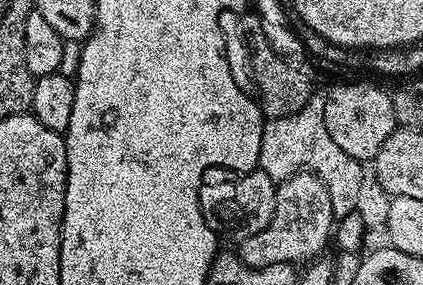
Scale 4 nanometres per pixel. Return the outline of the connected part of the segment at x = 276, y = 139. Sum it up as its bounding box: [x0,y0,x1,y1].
[258,95,366,219]

